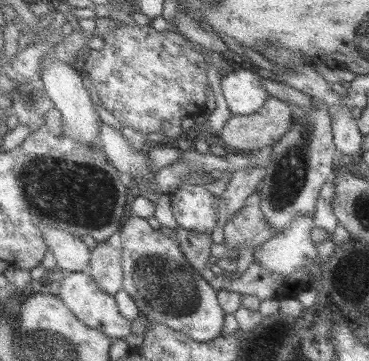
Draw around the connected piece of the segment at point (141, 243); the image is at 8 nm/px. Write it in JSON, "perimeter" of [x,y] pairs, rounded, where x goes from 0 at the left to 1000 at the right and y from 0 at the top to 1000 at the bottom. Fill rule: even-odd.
{"perimeter":[[[369,593],[339,609],[320,654],[325,657],[320,679],[333,704],[333,765],[339,765],[333,801],[366,825],[388,873],[404,886],[431,892],[439,903],[458,900],[474,914],[496,917],[534,947],[566,947],[599,931],[612,864],[588,837],[588,806],[515,734],[504,695],[493,690],[493,673],[480,659],[458,659],[436,637],[409,626],[404,607],[382,604]]]}

